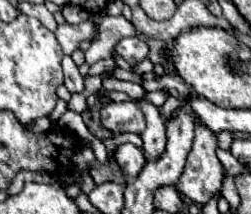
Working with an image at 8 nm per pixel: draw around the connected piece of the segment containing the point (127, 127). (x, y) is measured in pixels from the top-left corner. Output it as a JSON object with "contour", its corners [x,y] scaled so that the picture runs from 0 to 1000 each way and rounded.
{"contour":[[[430,481],[398,519],[406,584],[446,612],[446,631],[478,621],[542,621],[558,631],[582,565],[566,519],[534,481]]]}

